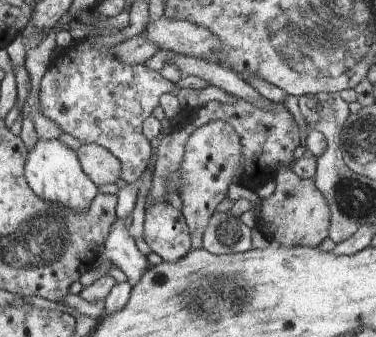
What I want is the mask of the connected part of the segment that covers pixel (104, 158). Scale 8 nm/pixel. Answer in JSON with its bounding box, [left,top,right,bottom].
[78,144,121,186]

